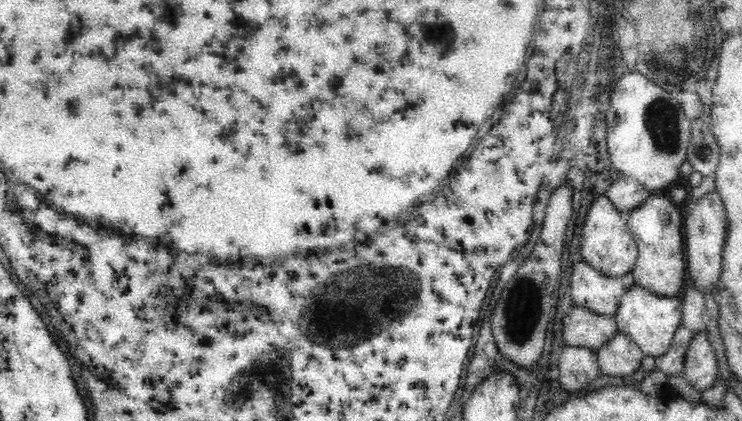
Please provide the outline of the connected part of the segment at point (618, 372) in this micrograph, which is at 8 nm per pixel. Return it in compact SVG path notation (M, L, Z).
M617 332L596 350L599 370L608 376L628 376L641 367L643 351L628 335Z

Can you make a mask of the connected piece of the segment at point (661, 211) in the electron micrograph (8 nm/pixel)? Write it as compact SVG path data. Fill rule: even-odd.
M652 193L640 206L632 209L627 229L635 238L639 248L632 275L635 284L656 295L677 297L685 284L686 262L684 262L685 238L683 235L683 219L685 209L662 194Z

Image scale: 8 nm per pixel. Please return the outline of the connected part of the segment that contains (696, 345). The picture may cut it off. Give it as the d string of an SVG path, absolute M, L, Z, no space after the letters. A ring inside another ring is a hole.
M706 330L694 333L686 354L682 375L692 386L703 393L710 388L719 374L719 360L708 337Z

